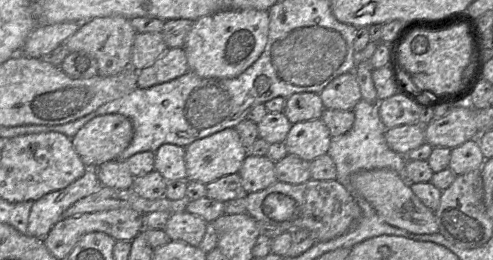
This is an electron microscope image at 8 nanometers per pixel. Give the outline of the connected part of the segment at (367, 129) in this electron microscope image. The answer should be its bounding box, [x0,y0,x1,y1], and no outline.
[327,99,413,190]

